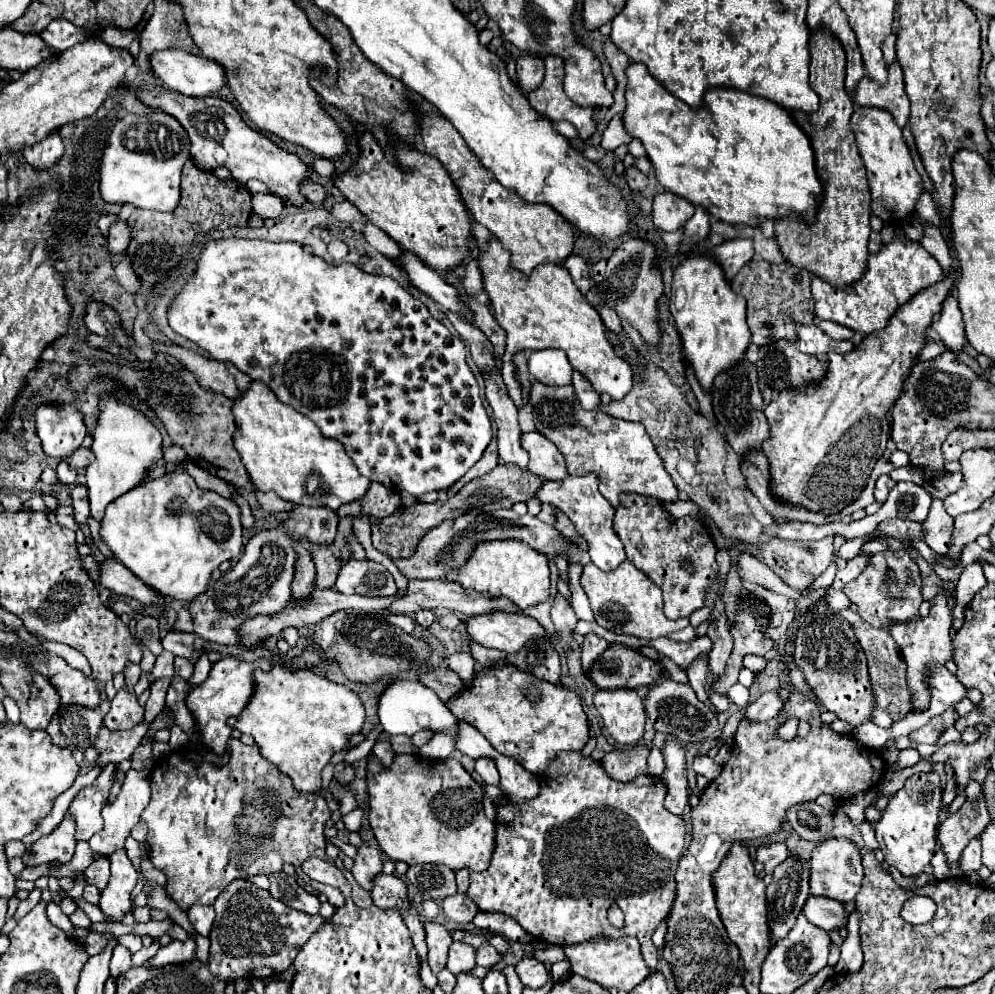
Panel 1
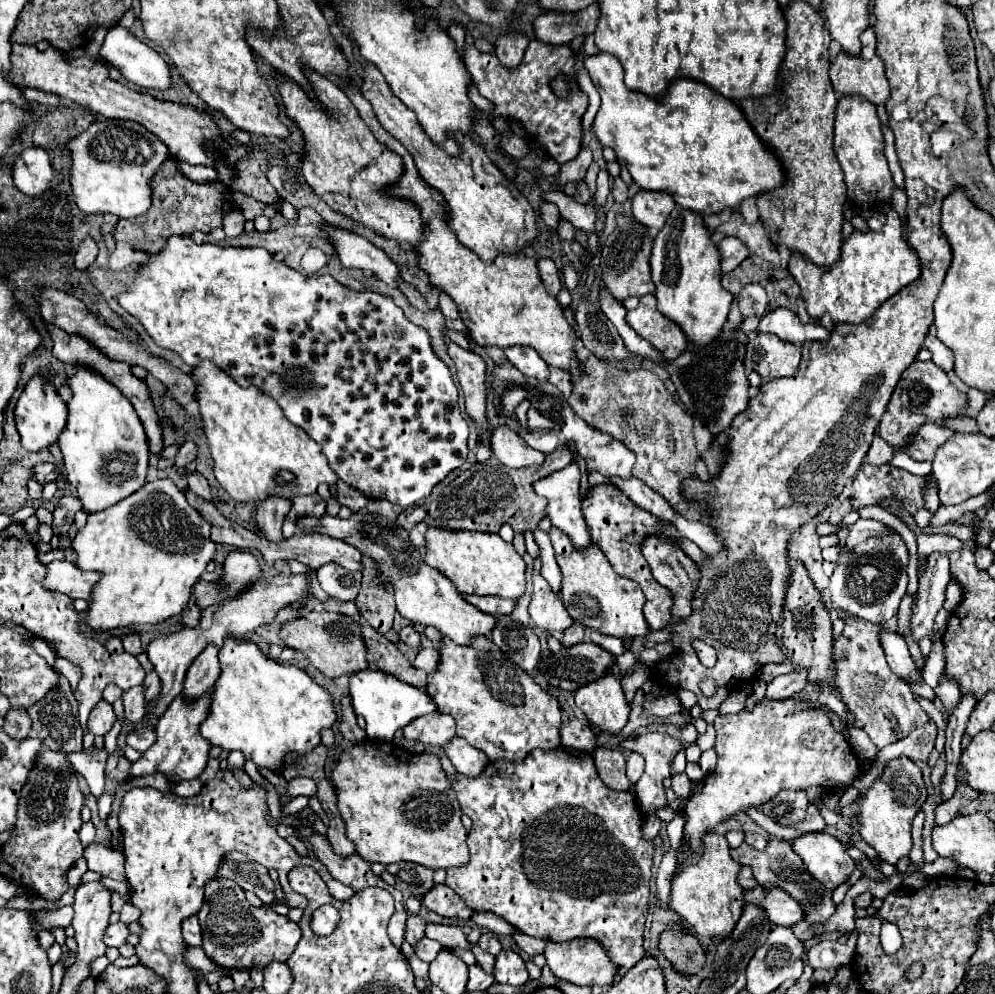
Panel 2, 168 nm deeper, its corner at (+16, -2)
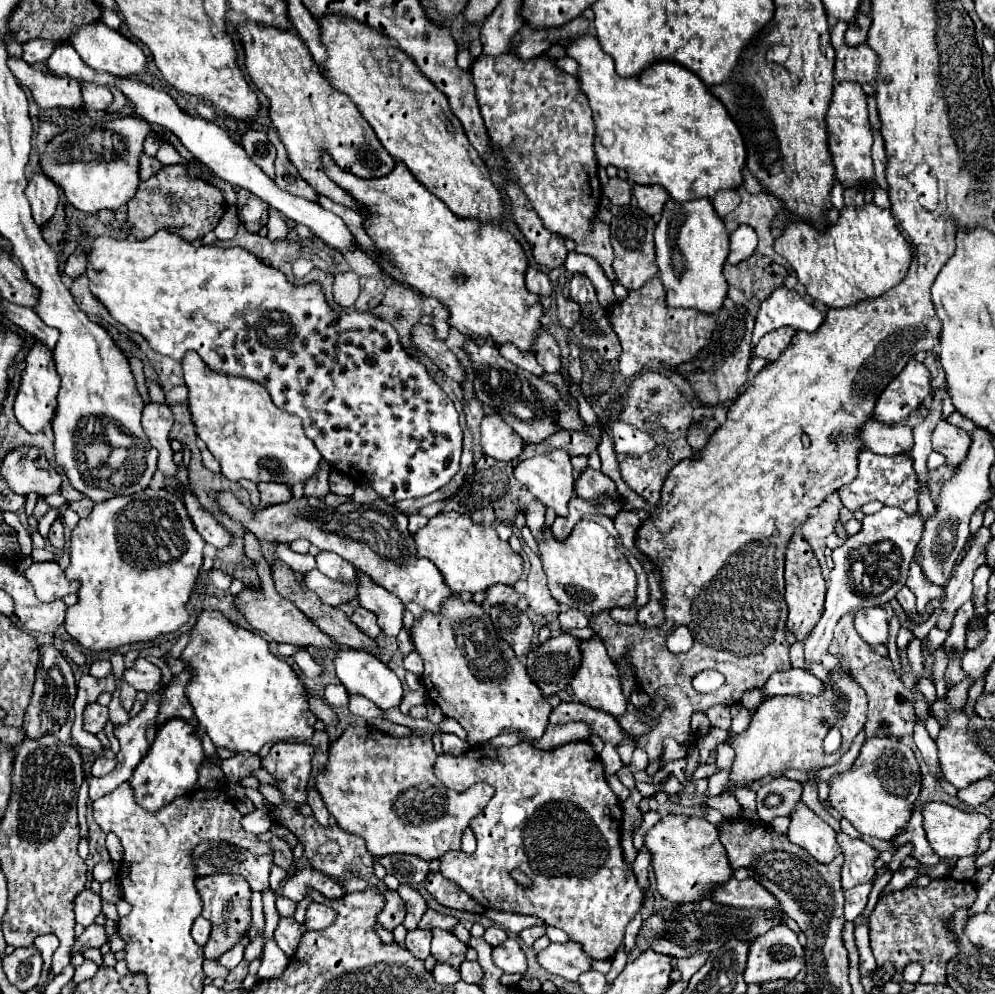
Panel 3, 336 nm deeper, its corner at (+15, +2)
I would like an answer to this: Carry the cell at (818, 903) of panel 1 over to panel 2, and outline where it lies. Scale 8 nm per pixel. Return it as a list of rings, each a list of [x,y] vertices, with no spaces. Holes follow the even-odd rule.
[[[754,888],[754,890],[746,890],[744,892],[744,900],[746,904],[756,904],[760,908],[764,908],[768,912],[768,918],[772,924],[776,926],[794,926],[796,922],[804,920],[804,908],[800,908],[800,904],[796,904],[796,900],[792,900],[792,896],[788,896],[788,892],[774,888],[772,892],[764,892],[764,888]]]

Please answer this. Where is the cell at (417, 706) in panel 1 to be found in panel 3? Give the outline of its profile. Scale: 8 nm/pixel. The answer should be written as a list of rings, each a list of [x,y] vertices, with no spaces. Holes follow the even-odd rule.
[[[341,648],[341,650],[335,654],[333,664],[335,664],[335,670],[337,670],[337,678],[339,678],[341,684],[347,688],[347,692],[369,698],[369,700],[375,702],[381,710],[389,710],[389,708],[393,708],[393,706],[399,706],[399,704],[401,704],[403,686],[401,686],[399,678],[397,678],[395,672],[389,670],[375,654],[365,652],[365,650]]]

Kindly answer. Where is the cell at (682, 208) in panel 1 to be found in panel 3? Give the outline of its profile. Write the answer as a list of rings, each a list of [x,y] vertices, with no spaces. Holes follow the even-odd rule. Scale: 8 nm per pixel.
[[[635,184],[633,186],[633,196],[637,198],[641,210],[647,212],[649,216],[659,214],[663,210],[663,204],[669,200],[669,194],[659,184],[647,184],[647,186],[637,186]]]

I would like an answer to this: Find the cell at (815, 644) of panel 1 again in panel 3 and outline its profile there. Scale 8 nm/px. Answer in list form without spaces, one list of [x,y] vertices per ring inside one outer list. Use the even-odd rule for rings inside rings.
[[[793,534],[793,538],[789,540],[789,548],[785,552],[785,600],[789,606],[787,626],[797,640],[805,640],[805,636],[813,630],[813,626],[823,614],[825,580],[809,542],[801,534]]]

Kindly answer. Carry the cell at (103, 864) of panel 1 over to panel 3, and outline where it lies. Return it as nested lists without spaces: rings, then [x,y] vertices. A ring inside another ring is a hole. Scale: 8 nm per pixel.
[[[99,862],[95,868],[93,868],[93,878],[99,880],[99,882],[107,882],[107,880],[115,880],[117,874],[115,874],[115,868],[111,862]]]

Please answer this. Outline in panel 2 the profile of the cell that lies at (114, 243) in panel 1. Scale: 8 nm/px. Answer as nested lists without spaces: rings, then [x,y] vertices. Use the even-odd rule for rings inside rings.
[[[86,238],[80,248],[78,248],[78,254],[76,254],[76,268],[80,270],[86,270],[98,256],[98,244],[92,240],[92,238]]]

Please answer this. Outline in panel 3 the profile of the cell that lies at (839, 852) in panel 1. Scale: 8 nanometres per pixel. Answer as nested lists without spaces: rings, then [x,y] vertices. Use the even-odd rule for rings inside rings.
[[[797,802],[797,808],[791,812],[791,824],[787,830],[787,838],[805,848],[815,860],[827,864],[837,854],[841,854],[841,846],[837,844],[835,830],[823,822],[805,802]]]

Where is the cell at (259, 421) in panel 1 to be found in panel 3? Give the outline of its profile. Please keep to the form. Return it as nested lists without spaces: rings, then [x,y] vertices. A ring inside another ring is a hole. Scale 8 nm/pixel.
[[[187,352],[181,366],[197,436],[219,460],[223,476],[229,480],[247,478],[255,484],[281,482],[293,486],[307,482],[319,470],[321,454],[313,440],[305,436],[301,420],[275,408],[269,392],[259,382],[213,372],[195,352]]]

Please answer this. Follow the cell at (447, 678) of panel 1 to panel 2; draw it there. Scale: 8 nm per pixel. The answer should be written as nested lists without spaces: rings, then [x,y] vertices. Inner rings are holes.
[[[356,618],[360,622],[362,628],[362,636],[368,648],[368,662],[376,668],[380,668],[382,672],[388,672],[392,676],[396,676],[398,680],[412,684],[420,690],[426,690],[426,672],[420,672],[418,668],[412,668],[412,664],[404,658],[404,654],[396,648],[396,644],[392,644],[390,640],[386,640],[382,634],[378,634],[366,620]]]

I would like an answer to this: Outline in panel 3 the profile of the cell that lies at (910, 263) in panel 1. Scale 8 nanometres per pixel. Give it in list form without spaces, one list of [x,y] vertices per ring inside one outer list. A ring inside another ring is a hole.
[[[845,204],[839,214],[841,216],[837,224],[831,224],[829,228],[825,226],[823,230],[817,230],[813,224],[795,222],[795,224],[787,224],[779,234],[779,238],[775,238],[775,252],[793,266],[793,272],[797,274],[805,292],[813,300],[825,302],[829,308],[845,308],[861,300],[881,296],[883,292],[887,292],[889,288],[893,288],[903,280],[911,262],[911,246],[901,236],[891,210],[879,208],[875,204],[865,204],[863,208]]]

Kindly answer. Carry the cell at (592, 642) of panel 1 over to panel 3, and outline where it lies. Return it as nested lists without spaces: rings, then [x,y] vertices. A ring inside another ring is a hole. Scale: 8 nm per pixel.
[[[569,608],[569,610],[559,612],[559,622],[567,630],[569,628],[585,628],[589,624],[589,618],[583,612],[577,612],[575,608]]]

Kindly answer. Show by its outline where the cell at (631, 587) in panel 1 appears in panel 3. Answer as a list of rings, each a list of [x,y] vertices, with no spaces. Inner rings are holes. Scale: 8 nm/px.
[[[581,520],[565,540],[557,540],[545,524],[545,540],[539,542],[539,556],[547,576],[547,588],[565,608],[577,608],[587,616],[615,606],[631,606],[635,602],[637,578],[627,558],[617,550],[615,538],[599,524]]]

